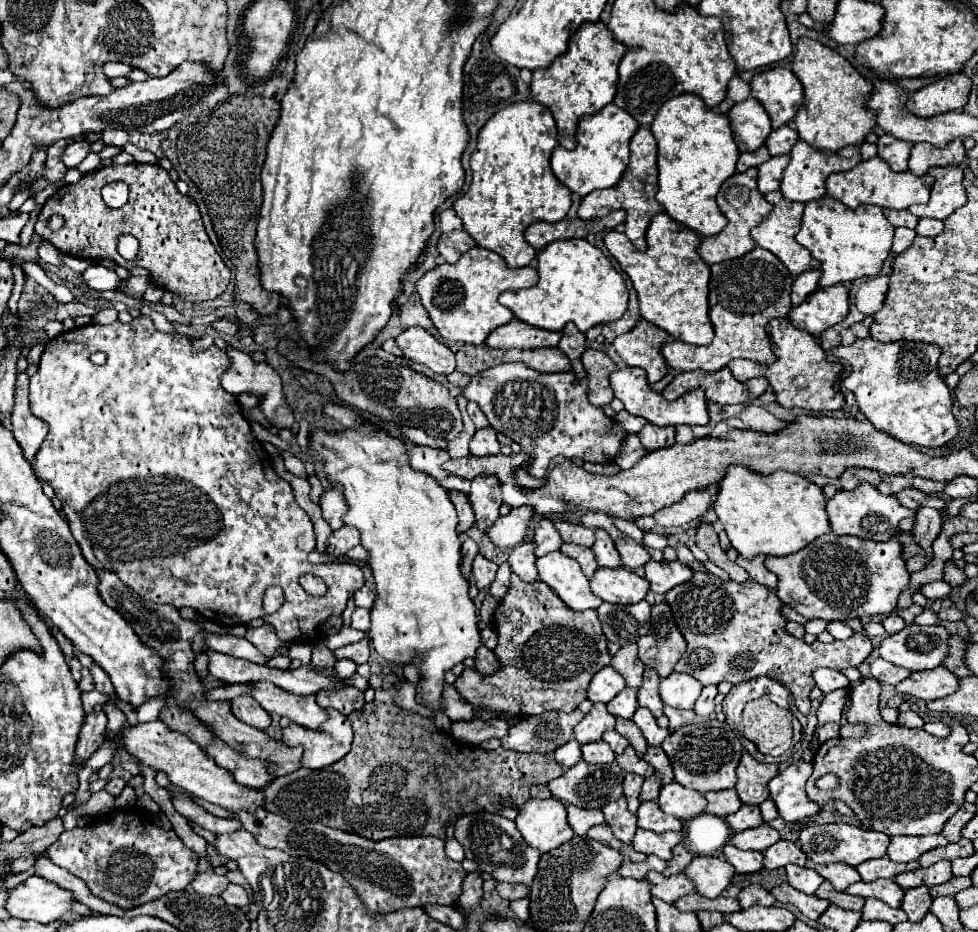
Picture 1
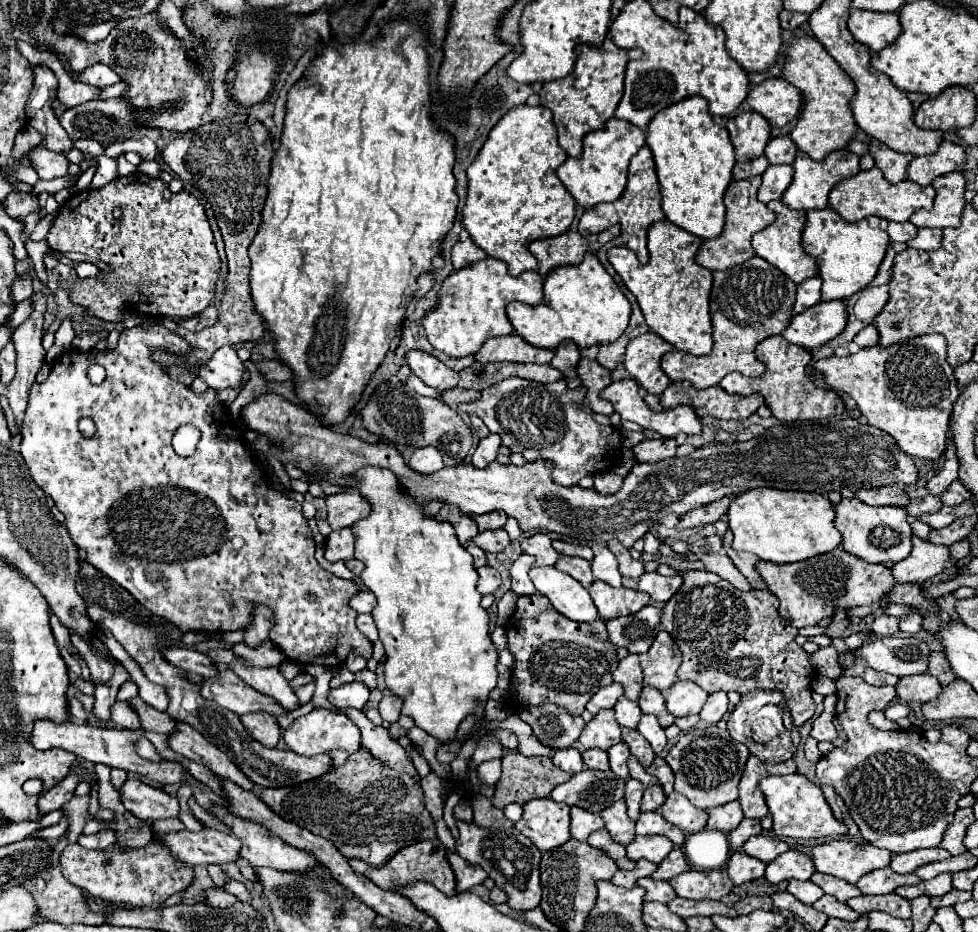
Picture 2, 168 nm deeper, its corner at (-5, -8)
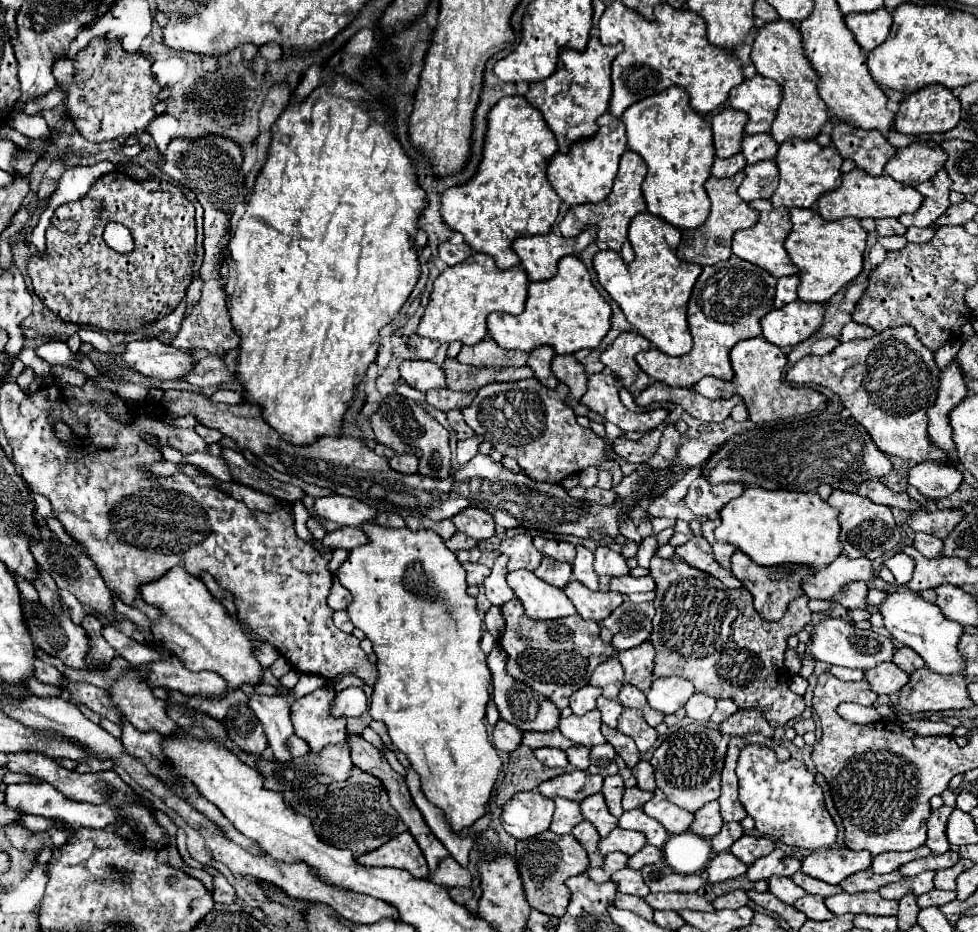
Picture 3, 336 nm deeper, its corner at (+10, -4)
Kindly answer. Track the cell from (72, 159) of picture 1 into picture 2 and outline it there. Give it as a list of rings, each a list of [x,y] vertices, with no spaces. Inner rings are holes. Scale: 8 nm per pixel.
[[[35,147],[25,155],[33,169],[37,171],[39,179],[55,179],[55,177],[65,177],[67,175],[67,165],[69,161],[63,157],[63,153],[49,151],[45,147]]]

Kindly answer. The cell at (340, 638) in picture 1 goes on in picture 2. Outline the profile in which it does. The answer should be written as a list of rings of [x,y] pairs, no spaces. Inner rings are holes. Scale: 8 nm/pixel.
[[[379,467],[359,469],[357,481],[359,485],[355,489],[371,503],[371,513],[367,519],[361,519],[351,527],[357,535],[355,559],[365,563],[359,577],[377,597],[377,607],[371,615],[387,653],[387,689],[403,699],[401,713],[411,717],[417,727],[435,737],[441,745],[449,745],[459,739],[457,731],[467,715],[475,717],[477,729],[469,731],[459,741],[465,743],[475,739],[481,731],[479,723],[483,721],[489,693],[497,685],[497,649],[489,637],[489,615],[479,605],[481,593],[475,587],[477,571],[473,567],[473,557],[459,545],[455,529],[447,525],[447,521],[439,523],[423,515],[423,507],[399,489],[399,481],[391,471]]]

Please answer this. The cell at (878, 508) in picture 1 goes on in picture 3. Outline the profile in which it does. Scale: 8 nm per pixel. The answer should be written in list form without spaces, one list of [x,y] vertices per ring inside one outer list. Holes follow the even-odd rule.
[[[832,491],[828,497],[828,505],[836,507],[840,511],[838,523],[842,527],[840,531],[840,543],[842,551],[846,557],[868,557],[868,559],[878,559],[886,551],[892,551],[900,543],[900,529],[894,521],[894,515],[890,507],[872,503],[866,497],[858,497],[856,493],[844,493],[844,491]]]

